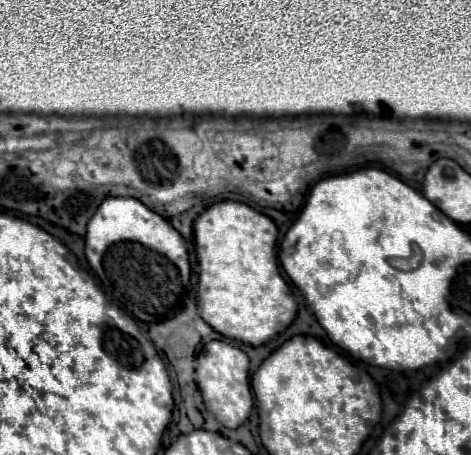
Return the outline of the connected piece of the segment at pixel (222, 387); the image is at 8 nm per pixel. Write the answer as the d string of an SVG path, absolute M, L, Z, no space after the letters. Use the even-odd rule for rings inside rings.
M211 340L199 352L197 362L199 362L199 366L197 366L197 386L201 390L205 408L225 428L239 428L249 418L251 408L253 408L247 354L239 348L223 342L223 340Z

